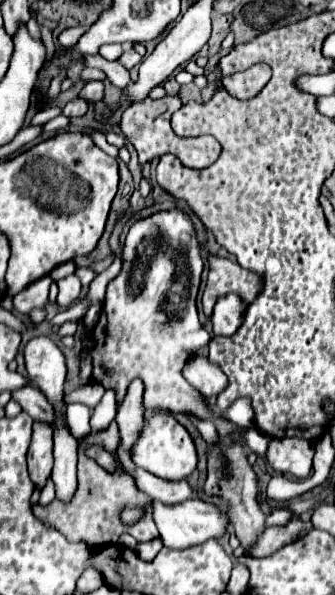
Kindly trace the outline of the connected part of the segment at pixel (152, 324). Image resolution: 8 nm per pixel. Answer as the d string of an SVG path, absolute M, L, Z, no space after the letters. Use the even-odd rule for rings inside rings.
M178 209L172 211L162 211L156 213L148 219L142 219L132 225L126 245L124 245L124 267L120 275L108 285L106 289L106 299L102 303L102 317L98 321L98 335L96 337L96 347L92 349L92 363L94 363L94 381L98 381L104 389L114 389L116 399L122 401L126 395L126 385L138 377L146 385L144 393L144 407L152 413L184 413L184 415L196 415L200 419L210 419L214 421L216 429L220 435L230 435L230 433L240 433L242 439L246 439L246 445L258 455L264 457L270 437L264 435L262 431L254 429L238 429L234 423L222 419L214 411L208 409L204 403L202 393L198 393L190 383L184 381L182 377L182 367L190 359L188 353L196 353L202 345L210 343L210 335L198 321L196 313L196 293L200 285L200 273L204 269L204 259L200 257L200 243L196 239L192 221L188 215L184 215Z

